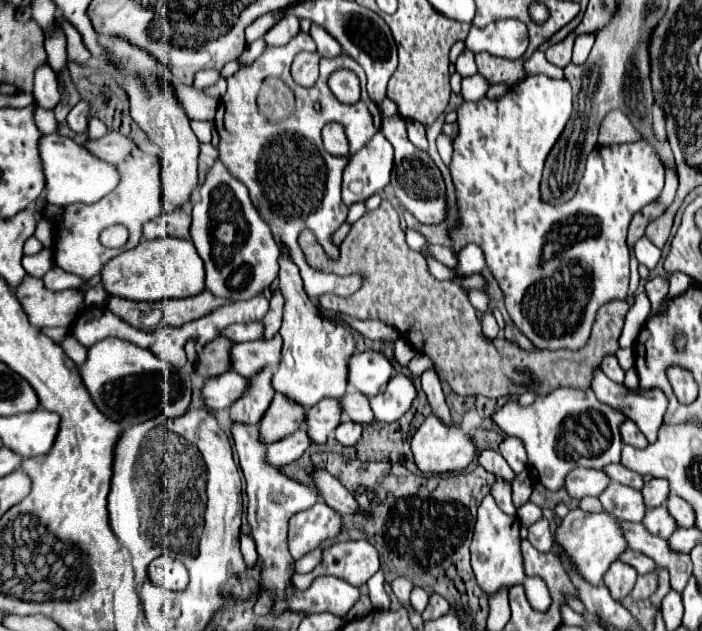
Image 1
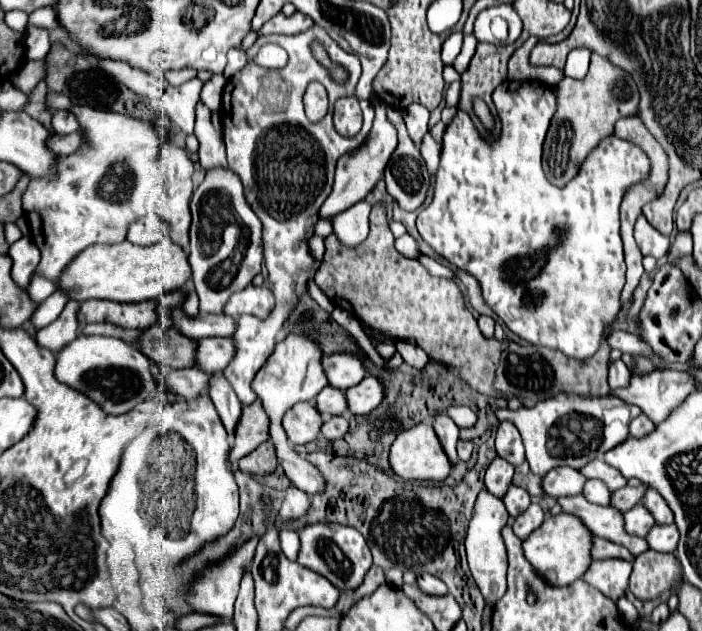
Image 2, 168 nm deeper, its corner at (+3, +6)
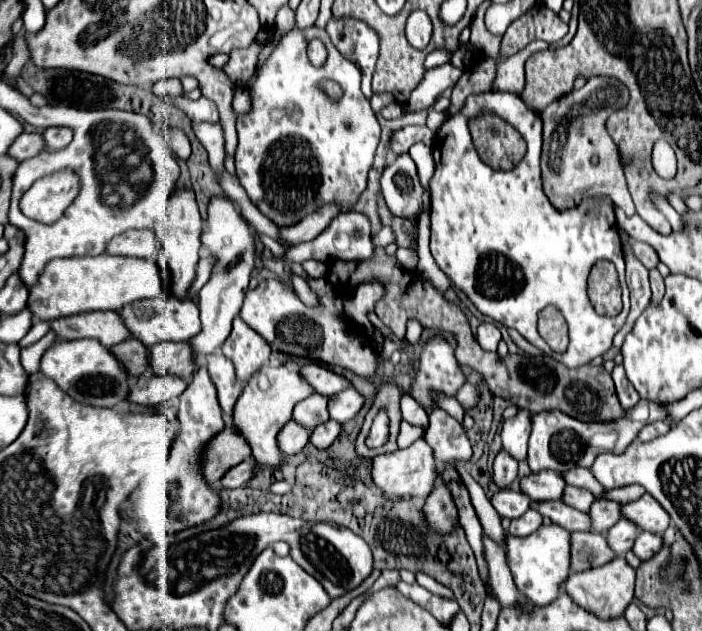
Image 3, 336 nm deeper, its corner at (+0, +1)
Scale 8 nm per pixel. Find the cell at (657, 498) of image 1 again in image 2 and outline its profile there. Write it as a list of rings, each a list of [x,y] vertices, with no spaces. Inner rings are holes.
[[[640,484],[640,486],[624,486],[622,490],[616,490],[612,494],[612,506],[626,512],[630,508],[634,508],[636,504],[642,502],[642,494],[646,494],[646,484]]]

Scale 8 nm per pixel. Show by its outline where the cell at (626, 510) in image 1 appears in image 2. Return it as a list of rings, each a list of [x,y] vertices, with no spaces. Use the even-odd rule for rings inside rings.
[[[588,480],[586,486],[584,486],[584,492],[582,492],[588,502],[594,502],[594,504],[602,504],[602,506],[610,506],[610,498],[612,498],[612,492],[608,490],[606,484],[602,484],[600,480]]]

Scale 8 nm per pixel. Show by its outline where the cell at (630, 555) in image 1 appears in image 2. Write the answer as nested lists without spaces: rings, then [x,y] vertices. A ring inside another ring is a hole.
[[[594,538],[592,556],[594,556],[594,560],[602,560],[602,558],[622,558],[622,560],[634,562],[634,556],[630,554],[630,550],[626,550],[620,544],[614,544],[610,540],[604,540],[604,538]]]

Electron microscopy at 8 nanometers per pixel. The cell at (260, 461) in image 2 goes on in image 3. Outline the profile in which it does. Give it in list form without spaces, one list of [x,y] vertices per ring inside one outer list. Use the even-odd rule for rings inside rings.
[[[249,459],[249,461],[243,461],[235,467],[231,467],[223,479],[221,479],[221,485],[225,489],[235,489],[235,487],[241,487],[241,485],[247,485],[247,481],[253,477],[255,473],[255,461]]]

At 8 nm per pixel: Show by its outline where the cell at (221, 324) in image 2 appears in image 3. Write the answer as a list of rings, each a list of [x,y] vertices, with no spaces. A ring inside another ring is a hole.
[[[161,293],[157,299],[141,299],[141,303],[129,303],[129,307],[121,307],[119,313],[121,313],[121,321],[129,329],[129,337],[139,339],[141,343],[145,343],[145,347],[151,347],[151,345],[161,343],[161,341],[185,341],[185,339],[191,339],[193,335],[197,335],[201,331],[197,305],[189,299],[179,301],[171,293]]]

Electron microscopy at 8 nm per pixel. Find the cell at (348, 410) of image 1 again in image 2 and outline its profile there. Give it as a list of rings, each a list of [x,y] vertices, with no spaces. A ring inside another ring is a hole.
[[[326,386],[326,390],[322,390],[318,394],[316,404],[318,404],[318,410],[320,410],[323,420],[331,416],[336,416],[336,414],[348,412],[346,392],[338,390],[338,388],[332,388],[332,386]]]

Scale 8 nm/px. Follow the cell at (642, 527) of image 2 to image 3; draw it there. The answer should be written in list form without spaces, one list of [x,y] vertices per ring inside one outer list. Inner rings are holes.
[[[619,519],[609,531],[607,531],[607,543],[615,551],[615,555],[625,555],[637,537],[637,527],[625,519]]]

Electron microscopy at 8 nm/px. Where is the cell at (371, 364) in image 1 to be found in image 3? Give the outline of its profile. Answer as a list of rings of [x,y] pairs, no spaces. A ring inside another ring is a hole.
[[[309,363],[305,367],[301,367],[301,377],[305,377],[305,381],[313,387],[315,393],[321,393],[325,397],[331,397],[339,391],[343,391],[345,387],[349,387],[347,379],[343,379],[341,375],[329,371],[327,367],[319,365],[319,363]]]

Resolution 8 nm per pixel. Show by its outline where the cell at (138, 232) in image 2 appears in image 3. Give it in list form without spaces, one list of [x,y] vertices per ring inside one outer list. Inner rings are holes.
[[[129,229],[117,235],[117,239],[111,239],[105,253],[139,257],[139,259],[155,259],[157,257],[155,245],[157,245],[157,239],[151,229]]]

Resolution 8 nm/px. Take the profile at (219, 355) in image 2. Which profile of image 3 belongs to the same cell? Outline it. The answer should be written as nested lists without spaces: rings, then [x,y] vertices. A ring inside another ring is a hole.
[[[157,343],[149,347],[149,369],[155,375],[175,375],[183,381],[193,377],[197,361],[193,359],[189,343]]]

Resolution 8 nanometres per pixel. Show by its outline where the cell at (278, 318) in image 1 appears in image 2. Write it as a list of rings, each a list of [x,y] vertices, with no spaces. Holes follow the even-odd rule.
[[[314,26],[308,32],[300,32],[296,36],[270,34],[266,38],[258,38],[254,46],[248,50],[248,56],[250,56],[250,62],[246,64],[246,68],[234,74],[226,82],[226,88],[222,94],[222,98],[228,98],[228,116],[230,116],[230,122],[224,126],[224,144],[226,144],[228,168],[240,176],[244,184],[246,200],[264,224],[262,238],[266,246],[264,258],[268,268],[268,288],[272,290],[274,296],[278,296],[278,306],[264,320],[254,318],[250,314],[244,314],[238,318],[238,328],[234,332],[236,356],[230,362],[230,366],[224,370],[224,378],[230,382],[230,386],[234,388],[236,396],[244,406],[256,400],[252,390],[254,374],[274,352],[274,344],[276,344],[274,338],[278,330],[284,326],[290,312],[298,306],[300,298],[308,294],[308,282],[318,272],[318,266],[322,266],[322,260],[316,260],[312,256],[308,240],[314,236],[318,210],[332,190],[336,160],[342,154],[362,146],[374,120],[372,104],[368,100],[360,100],[360,108],[364,114],[362,130],[352,138],[340,136],[336,132],[332,122],[334,102],[342,96],[354,96],[356,84],[360,78],[360,62],[354,54],[344,52],[320,26]],[[268,42],[274,42],[288,52],[288,64],[276,72],[266,70],[252,62],[260,46]],[[312,42],[320,42],[330,59],[340,62],[350,72],[350,78],[344,86],[328,78],[326,68],[316,60],[312,52]],[[312,80],[324,84],[330,98],[330,112],[320,122],[310,122],[302,108],[304,90]]]

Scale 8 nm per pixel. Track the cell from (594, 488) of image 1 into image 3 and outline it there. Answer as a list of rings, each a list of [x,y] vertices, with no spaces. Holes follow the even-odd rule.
[[[541,471],[531,473],[519,481],[521,493],[525,493],[533,501],[549,501],[549,499],[561,499],[565,481],[557,471]]]

